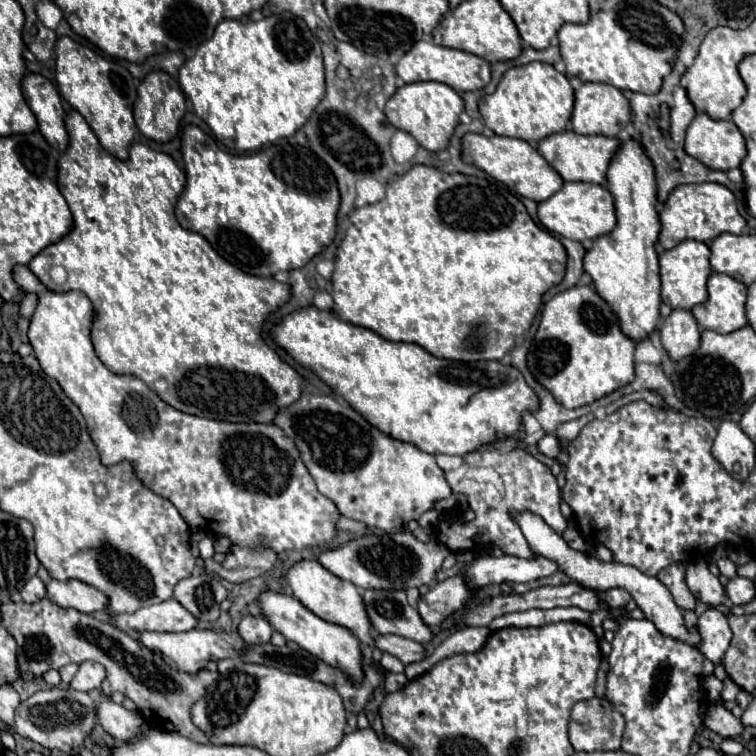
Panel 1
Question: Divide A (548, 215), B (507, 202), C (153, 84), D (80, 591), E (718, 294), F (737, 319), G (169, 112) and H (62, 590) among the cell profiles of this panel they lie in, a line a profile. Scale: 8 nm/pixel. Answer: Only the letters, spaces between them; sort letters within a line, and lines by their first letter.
A
B
C G
D H
E F

